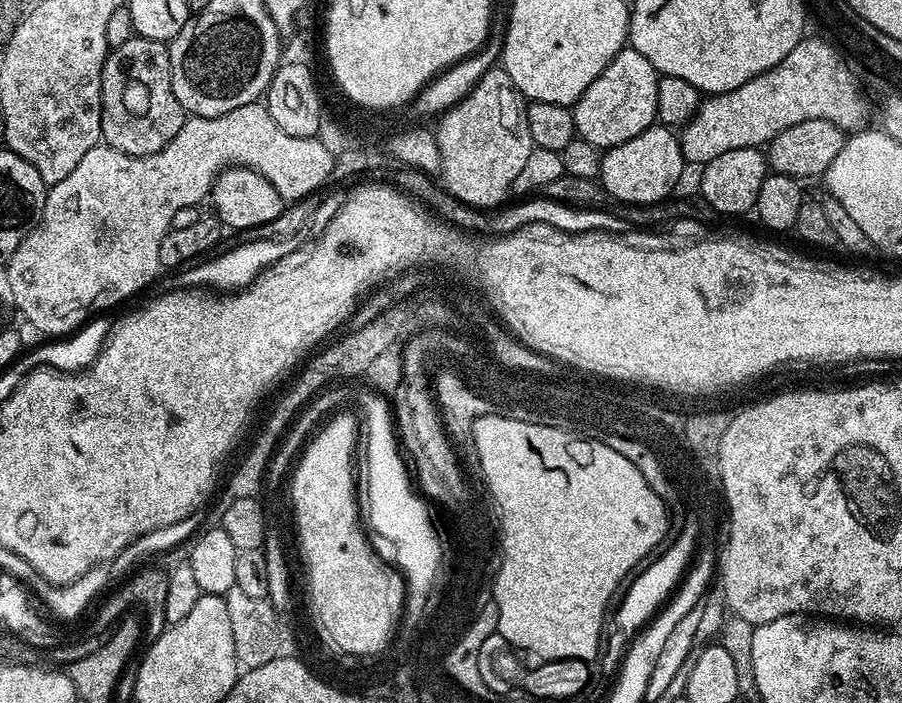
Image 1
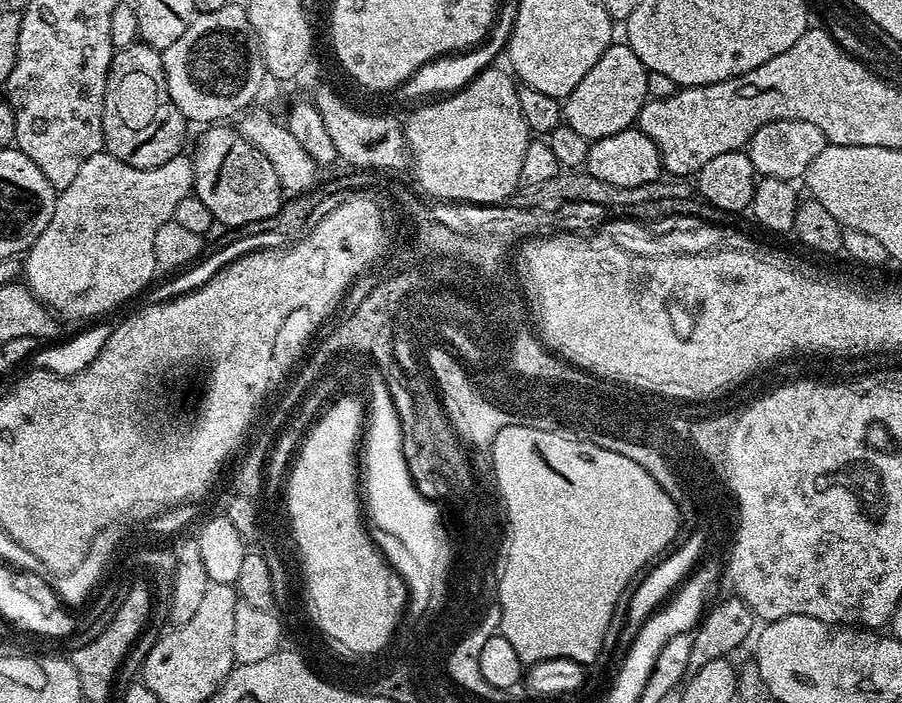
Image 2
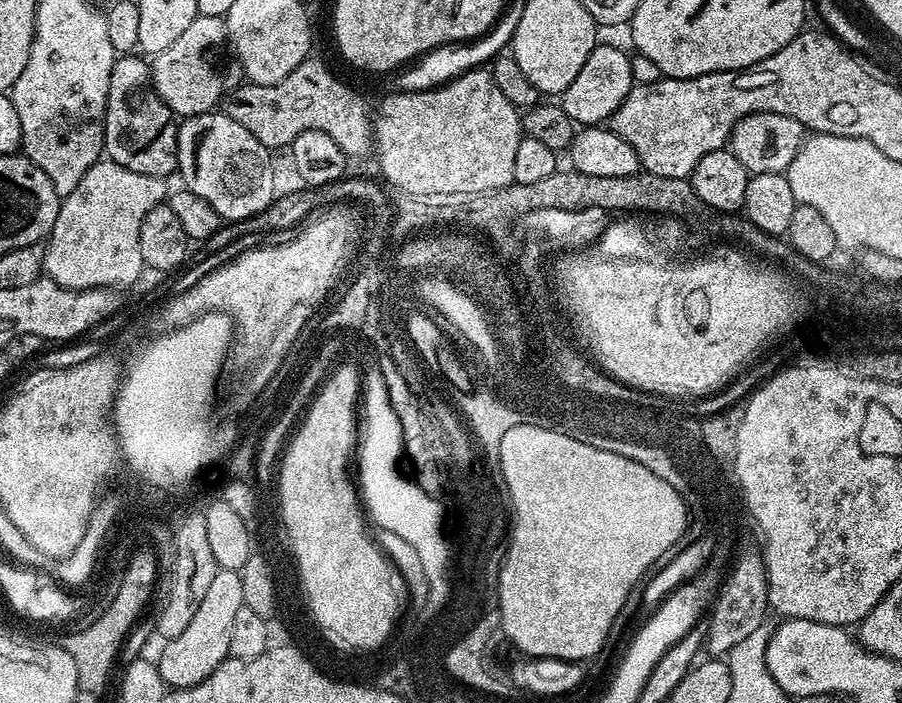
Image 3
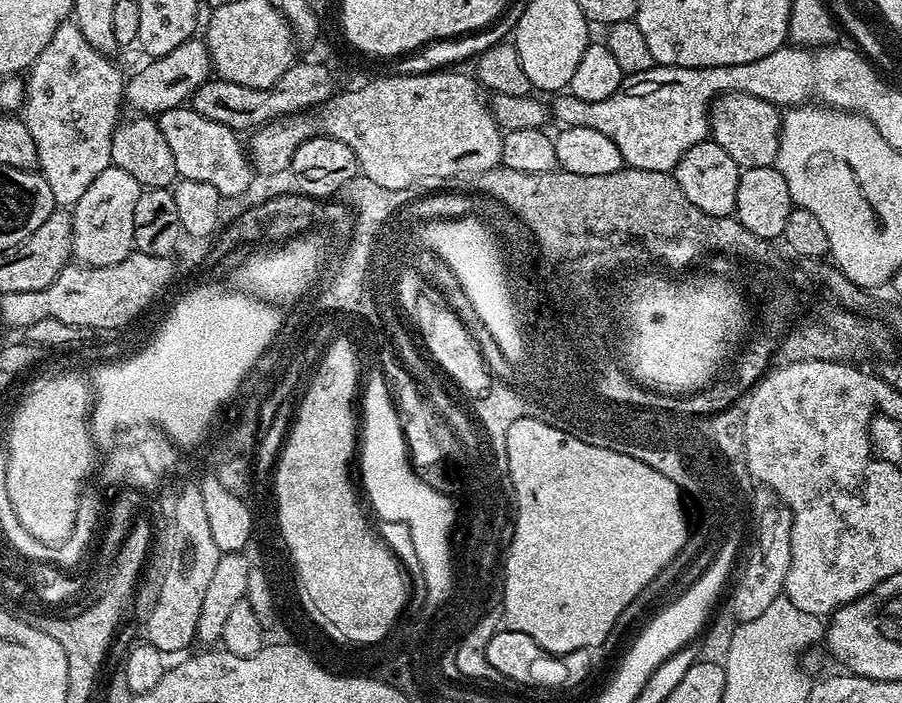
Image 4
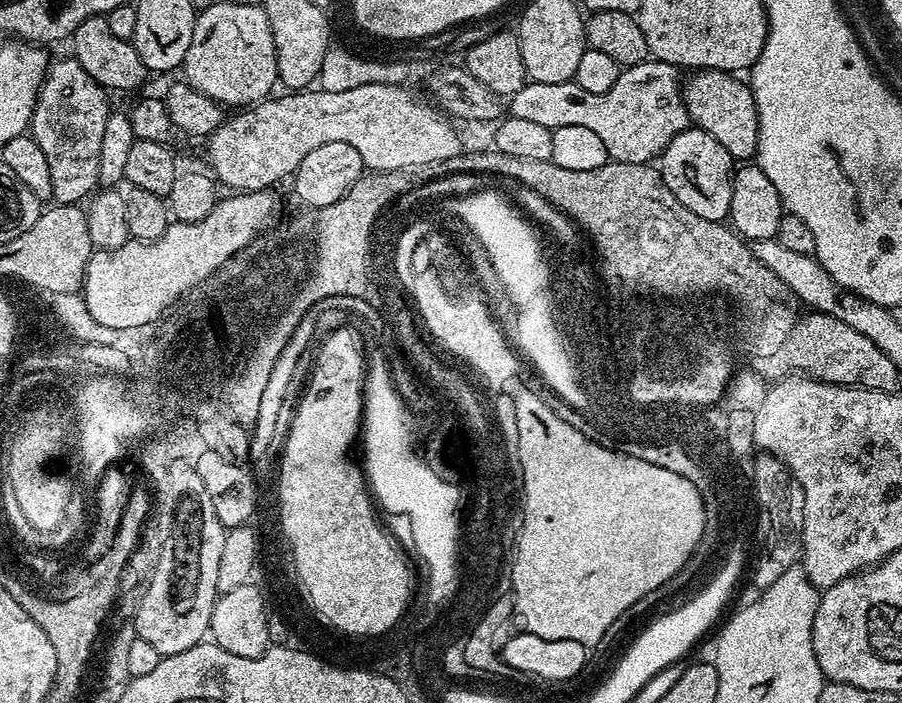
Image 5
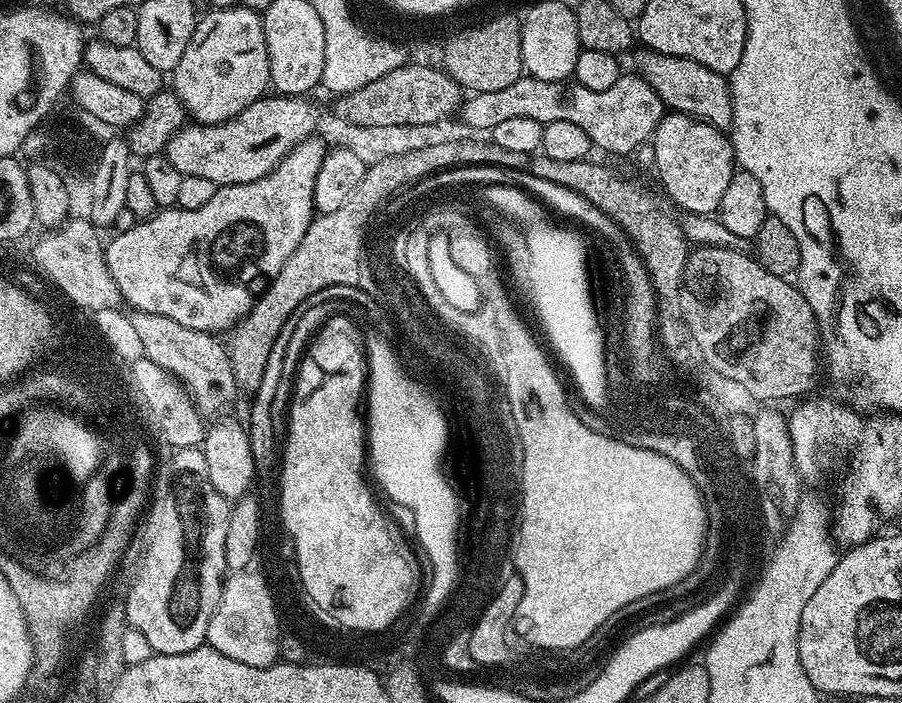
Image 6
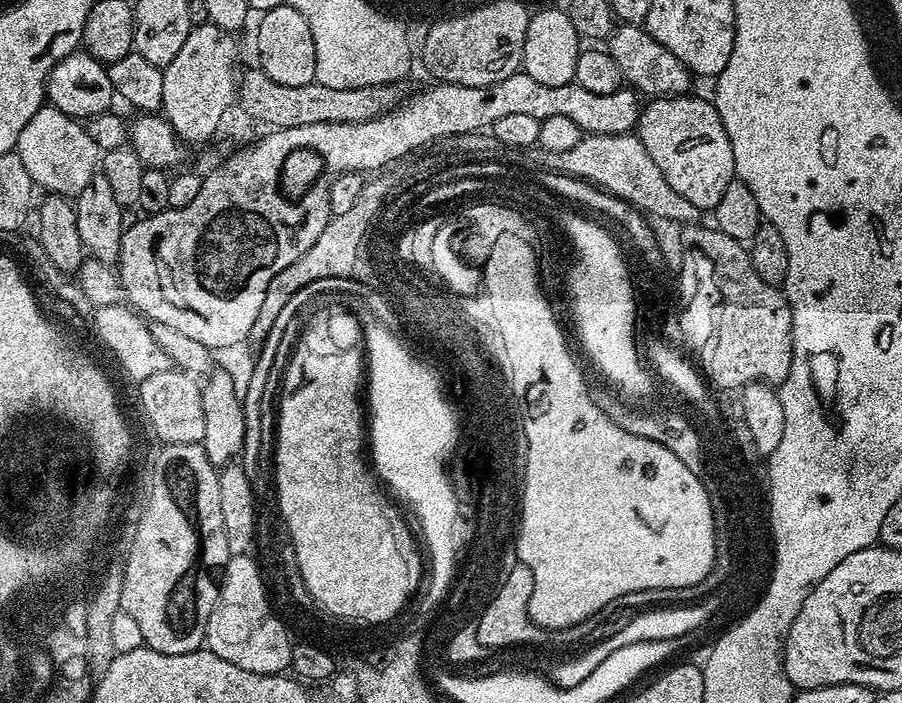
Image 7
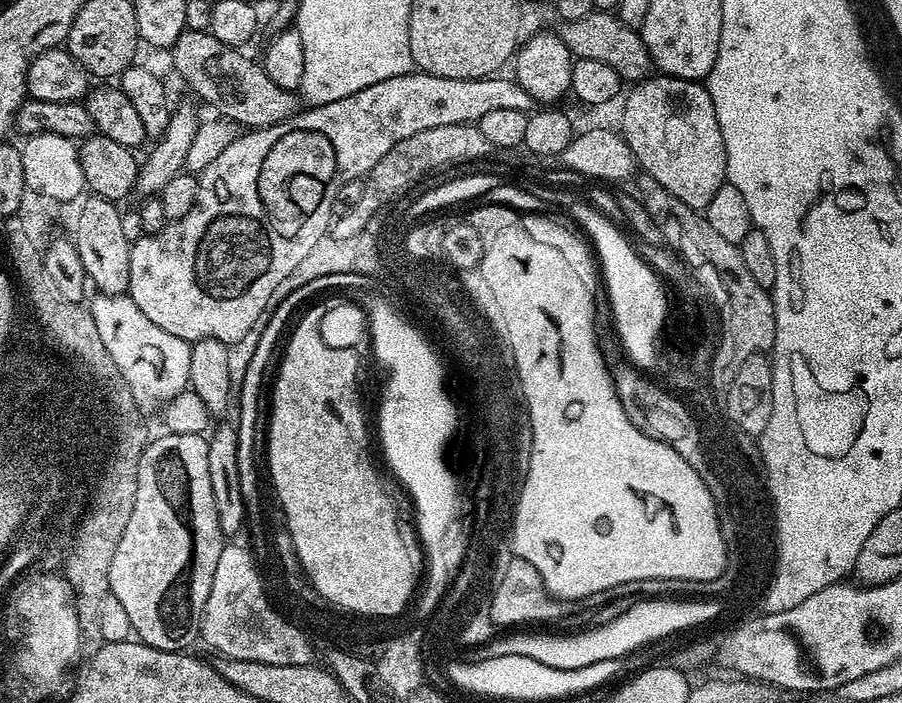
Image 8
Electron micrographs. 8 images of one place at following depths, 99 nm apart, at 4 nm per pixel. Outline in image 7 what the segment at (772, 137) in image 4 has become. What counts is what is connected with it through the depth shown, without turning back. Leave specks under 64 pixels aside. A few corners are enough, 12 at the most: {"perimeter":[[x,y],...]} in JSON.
{"perimeter":[[617,23],[606,51],[641,97],[683,96],[693,73],[647,27]]}

